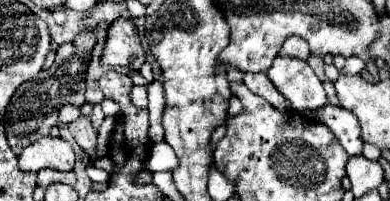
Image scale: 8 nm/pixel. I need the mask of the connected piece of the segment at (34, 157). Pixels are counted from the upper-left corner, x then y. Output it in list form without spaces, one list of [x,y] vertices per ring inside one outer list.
[[[51,135],[27,145],[19,155],[21,171],[35,171],[35,173],[41,169],[71,171],[73,165],[75,165],[75,155],[69,141]]]

